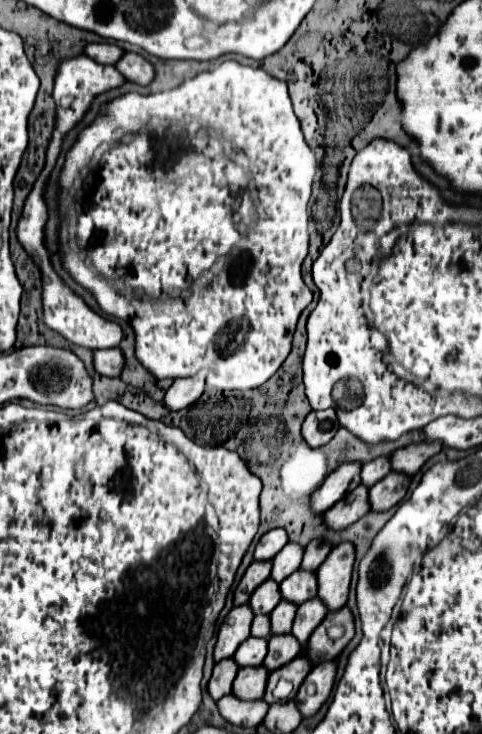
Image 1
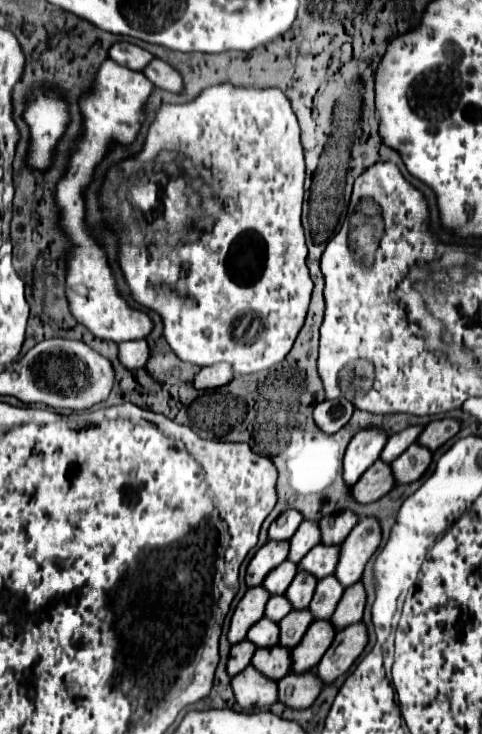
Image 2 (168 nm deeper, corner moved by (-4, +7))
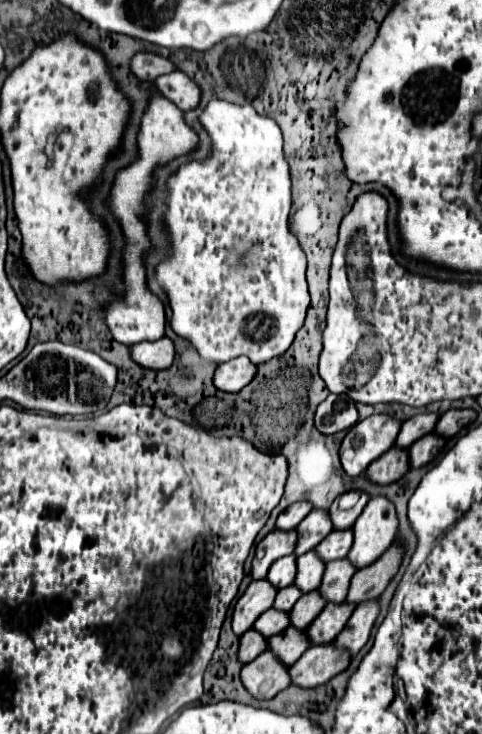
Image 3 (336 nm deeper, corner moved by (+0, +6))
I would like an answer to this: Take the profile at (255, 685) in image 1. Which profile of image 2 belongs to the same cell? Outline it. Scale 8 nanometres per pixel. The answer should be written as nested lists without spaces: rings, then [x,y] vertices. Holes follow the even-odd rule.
[[[274,645],[272,649],[256,649],[252,657],[252,665],[268,679],[280,681],[284,675],[288,675],[290,669],[290,649],[284,649],[280,645]]]

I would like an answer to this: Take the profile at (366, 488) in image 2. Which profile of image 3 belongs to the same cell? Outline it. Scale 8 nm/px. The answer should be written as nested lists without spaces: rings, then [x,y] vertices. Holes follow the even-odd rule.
[[[392,446],[392,450],[386,450],[380,458],[376,458],[376,462],[372,462],[372,466],[368,466],[366,476],[378,484],[390,484],[394,480],[400,480],[408,470],[408,448]]]

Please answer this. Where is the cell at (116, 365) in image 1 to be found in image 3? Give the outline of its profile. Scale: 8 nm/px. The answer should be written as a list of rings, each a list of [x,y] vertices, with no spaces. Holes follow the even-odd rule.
[[[166,336],[156,340],[156,342],[134,344],[134,346],[130,346],[130,352],[132,352],[134,362],[138,362],[140,366],[150,368],[150,370],[170,368],[174,362],[174,356],[176,356],[174,342]]]

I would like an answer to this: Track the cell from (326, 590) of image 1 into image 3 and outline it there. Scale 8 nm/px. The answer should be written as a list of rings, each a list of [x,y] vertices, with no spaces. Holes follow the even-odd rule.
[[[372,498],[354,524],[354,544],[348,554],[356,568],[378,560],[394,542],[398,532],[398,516],[394,504],[384,498]]]

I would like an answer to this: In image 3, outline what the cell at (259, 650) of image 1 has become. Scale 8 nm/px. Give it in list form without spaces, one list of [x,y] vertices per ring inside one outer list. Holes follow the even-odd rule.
[[[270,608],[270,610],[266,610],[266,612],[256,620],[254,630],[260,630],[260,634],[264,634],[266,638],[270,638],[270,636],[280,634],[282,630],[286,630],[288,624],[290,624],[290,614],[288,614],[288,612]]]

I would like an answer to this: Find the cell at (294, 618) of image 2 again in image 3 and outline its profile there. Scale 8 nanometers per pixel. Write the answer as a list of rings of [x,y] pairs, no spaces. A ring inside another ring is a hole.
[[[312,590],[312,592],[306,592],[296,604],[294,608],[290,610],[290,620],[292,620],[292,626],[300,628],[300,630],[306,630],[312,620],[324,610],[326,606],[326,600],[322,598],[320,590]]]

